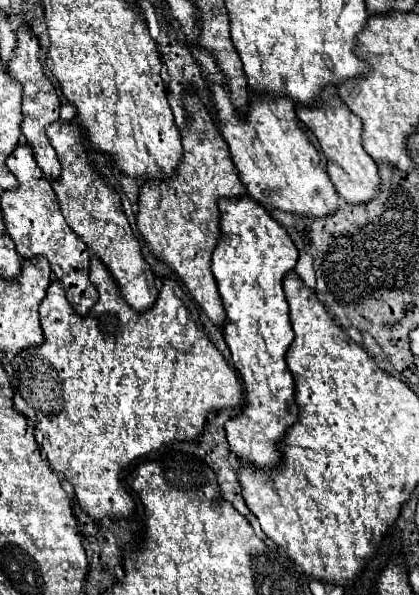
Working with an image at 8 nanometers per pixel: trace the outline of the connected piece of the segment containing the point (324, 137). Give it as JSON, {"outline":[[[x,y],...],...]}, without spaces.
{"outline":[[[326,87],[320,95],[320,105],[314,107],[302,107],[302,103],[296,105],[298,119],[316,135],[322,153],[328,159],[326,173],[330,181],[334,183],[338,195],[346,203],[366,203],[378,195],[378,167],[370,159],[370,155],[362,149],[360,135],[362,125],[360,119],[346,107],[346,103],[338,97],[334,87]]]}

